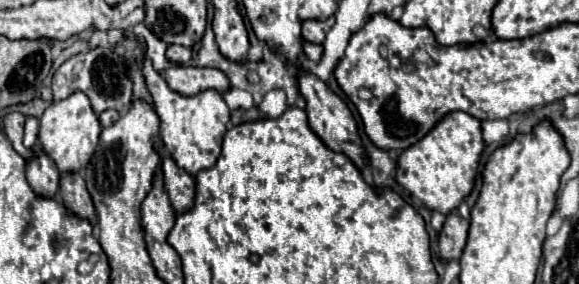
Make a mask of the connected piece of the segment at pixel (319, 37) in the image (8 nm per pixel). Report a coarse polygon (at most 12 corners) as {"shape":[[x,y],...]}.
{"shape":[[334,17],[310,19],[302,25],[302,39],[322,43]]}

